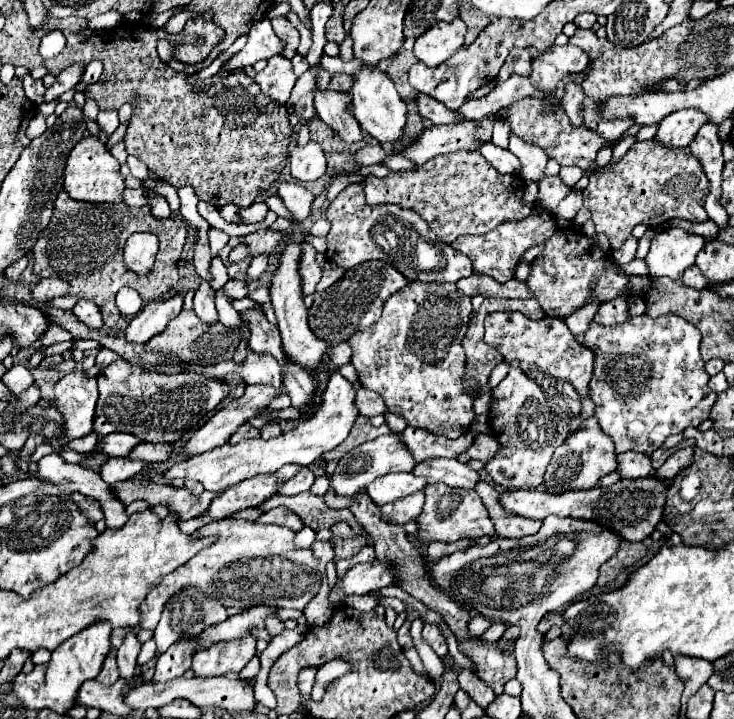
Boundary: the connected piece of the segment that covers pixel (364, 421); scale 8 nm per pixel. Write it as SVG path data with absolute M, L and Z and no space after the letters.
M358 416L358 420L356 420L352 432L348 434L348 438L344 440L344 444L340 444L340 448L334 448L332 452L326 452L324 454L324 460L326 462L338 460L340 456L344 456L346 452L350 452L352 448L356 448L356 446L360 446L360 444L364 444L364 442L368 442L368 440L380 436L380 434L390 434L390 428L386 424L382 424L382 428L374 428L370 424L370 418Z

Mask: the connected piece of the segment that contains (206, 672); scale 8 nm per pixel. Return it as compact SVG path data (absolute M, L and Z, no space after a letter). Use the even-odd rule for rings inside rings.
M244 636L238 640L218 642L194 654L192 670L196 676L224 676L226 672L240 672L256 656L256 638Z

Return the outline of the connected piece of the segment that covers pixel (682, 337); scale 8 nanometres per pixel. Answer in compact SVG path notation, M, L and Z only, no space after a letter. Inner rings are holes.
M666 314L660 318L634 316L616 326L600 326L590 322L582 344L594 352L594 372L588 384L590 398L596 406L594 416L604 432L612 436L616 452L634 450L640 454L650 454L660 448L670 434L678 434L690 424L700 426L710 416L718 394L708 388L710 376L706 374L704 360L698 352L700 332L684 318L676 314Z

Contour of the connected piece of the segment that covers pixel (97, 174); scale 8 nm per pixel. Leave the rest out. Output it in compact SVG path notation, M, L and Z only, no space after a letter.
M86 136L82 138L74 150L68 156L68 164L64 170L64 190L72 200L80 202L122 202L122 192L124 192L124 176L120 174L120 164L118 160L108 152L108 148L98 140L98 136Z

